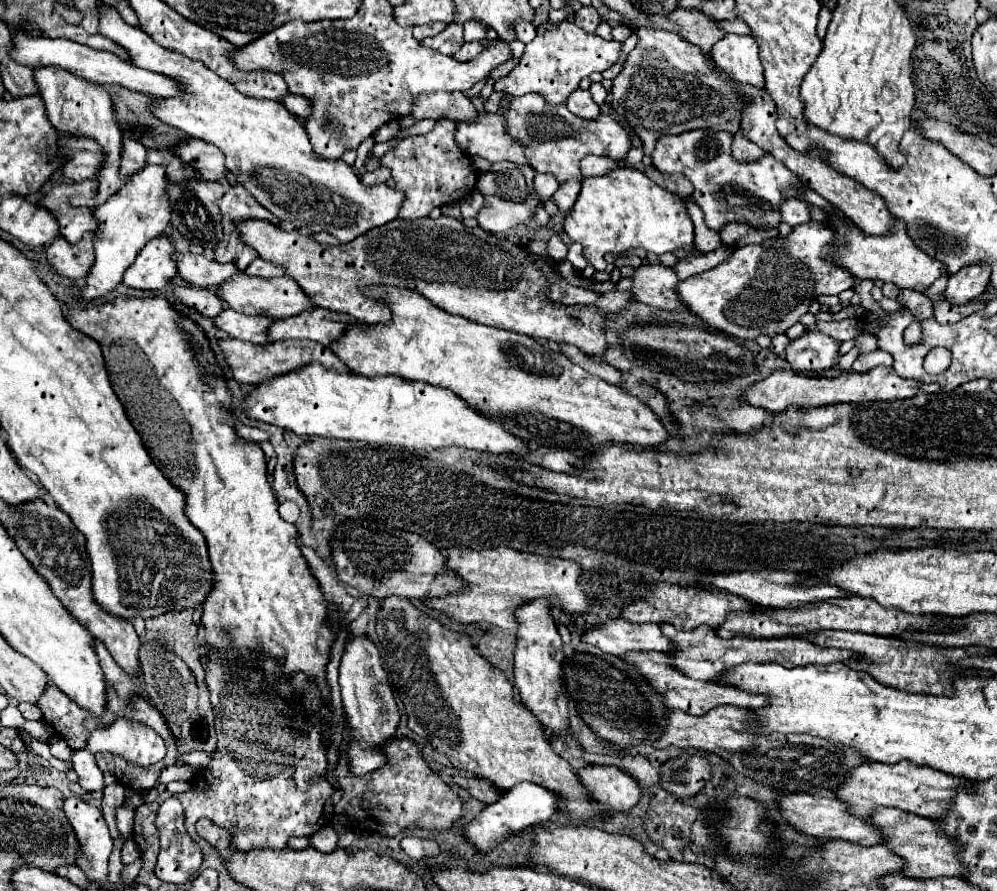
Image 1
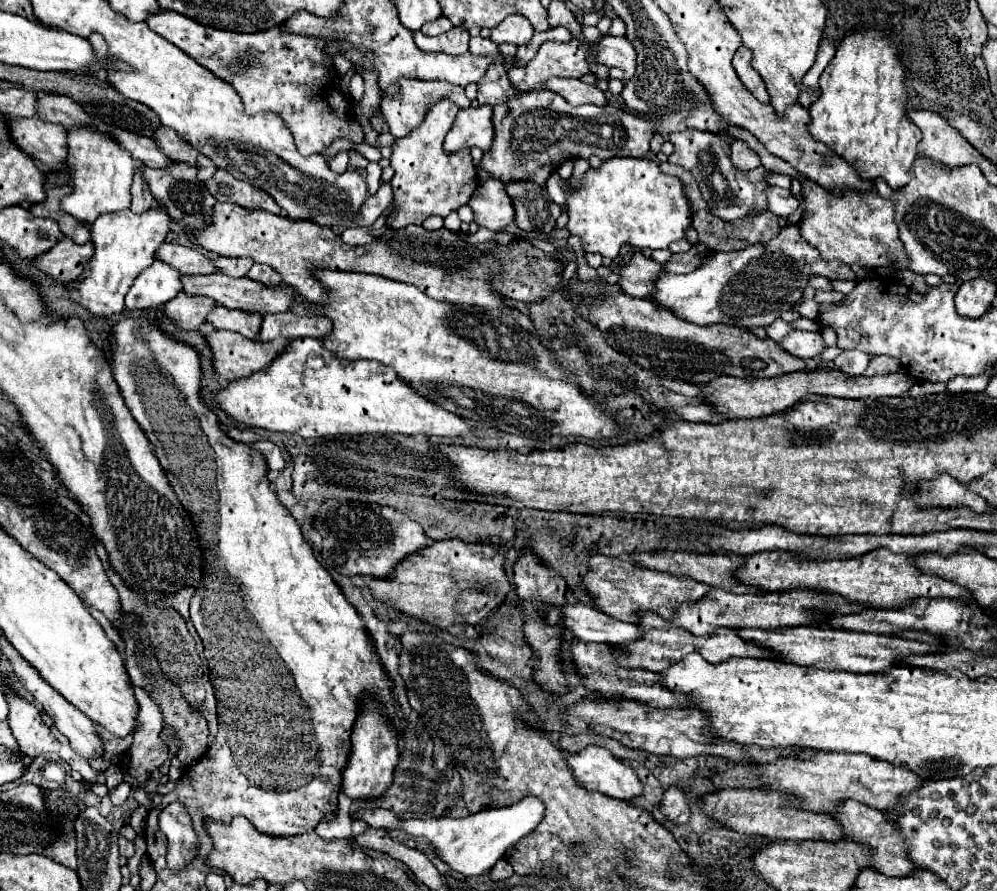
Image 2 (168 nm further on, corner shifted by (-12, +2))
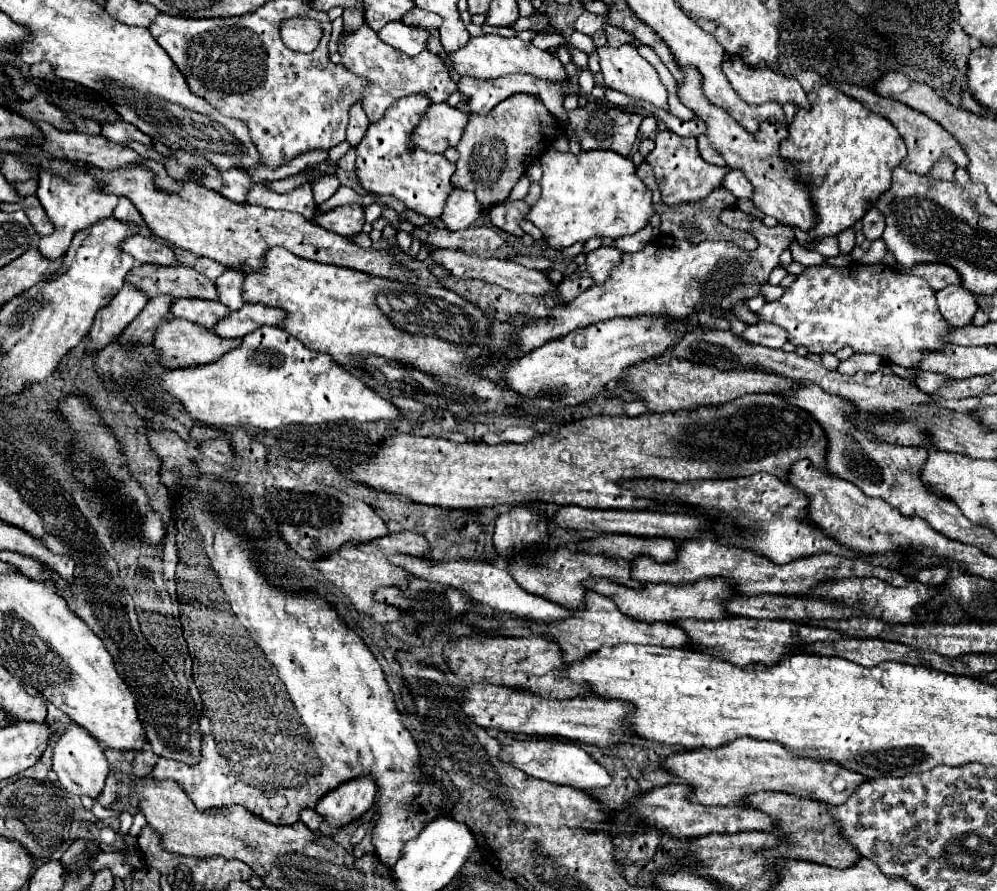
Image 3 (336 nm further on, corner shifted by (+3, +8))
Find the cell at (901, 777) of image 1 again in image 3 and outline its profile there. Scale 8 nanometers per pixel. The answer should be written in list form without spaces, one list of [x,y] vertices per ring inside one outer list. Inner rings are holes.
[[[740,737],[716,749],[692,749],[668,755],[664,767],[692,787],[692,801],[702,805],[742,805],[744,797],[758,791],[780,791],[796,797],[808,797],[826,805],[844,803],[866,777],[848,771],[830,761],[798,759],[778,743]]]

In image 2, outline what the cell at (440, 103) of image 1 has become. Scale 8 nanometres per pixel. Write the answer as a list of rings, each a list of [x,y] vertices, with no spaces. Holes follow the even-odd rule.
[[[401,79],[399,81],[401,85],[401,91],[395,95],[395,97],[383,97],[381,99],[381,111],[389,123],[389,131],[395,135],[395,137],[405,137],[409,135],[413,129],[417,129],[421,123],[423,123],[423,115],[427,115],[427,109],[431,105],[435,105],[435,101],[441,101],[441,99],[449,99],[453,101],[459,109],[467,109],[471,105],[471,101],[467,99],[463,87],[459,85],[451,85],[451,83],[445,83],[445,81],[417,81],[417,79]]]

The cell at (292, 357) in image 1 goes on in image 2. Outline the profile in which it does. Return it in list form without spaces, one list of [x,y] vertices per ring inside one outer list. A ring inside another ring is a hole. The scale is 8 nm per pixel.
[[[213,331],[207,335],[215,371],[227,381],[239,381],[249,377],[249,373],[257,373],[267,367],[277,355],[281,355],[287,347],[287,339],[279,337],[275,341],[251,341],[241,337],[235,331]]]

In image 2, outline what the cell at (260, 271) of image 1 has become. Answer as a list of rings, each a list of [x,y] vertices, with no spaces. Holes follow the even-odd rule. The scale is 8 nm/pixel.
[[[255,263],[255,265],[249,269],[247,277],[255,279],[255,281],[259,281],[259,283],[263,283],[263,285],[281,285],[279,273],[275,273],[275,269],[271,269],[269,265],[259,265],[259,263]]]

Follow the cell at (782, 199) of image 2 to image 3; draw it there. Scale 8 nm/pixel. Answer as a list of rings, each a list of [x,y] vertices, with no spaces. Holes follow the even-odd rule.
[[[732,169],[732,171],[728,171],[728,175],[724,175],[722,187],[728,189],[730,193],[734,193],[738,199],[750,199],[752,191],[754,191],[752,185],[748,183],[748,179],[744,177],[744,173],[738,169]]]

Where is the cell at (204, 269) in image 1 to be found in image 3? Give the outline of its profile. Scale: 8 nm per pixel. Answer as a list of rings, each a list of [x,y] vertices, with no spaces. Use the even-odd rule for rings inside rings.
[[[142,235],[128,237],[120,243],[120,249],[132,255],[138,263],[156,263],[156,265],[176,265],[176,257],[168,245],[156,239],[148,239]]]

